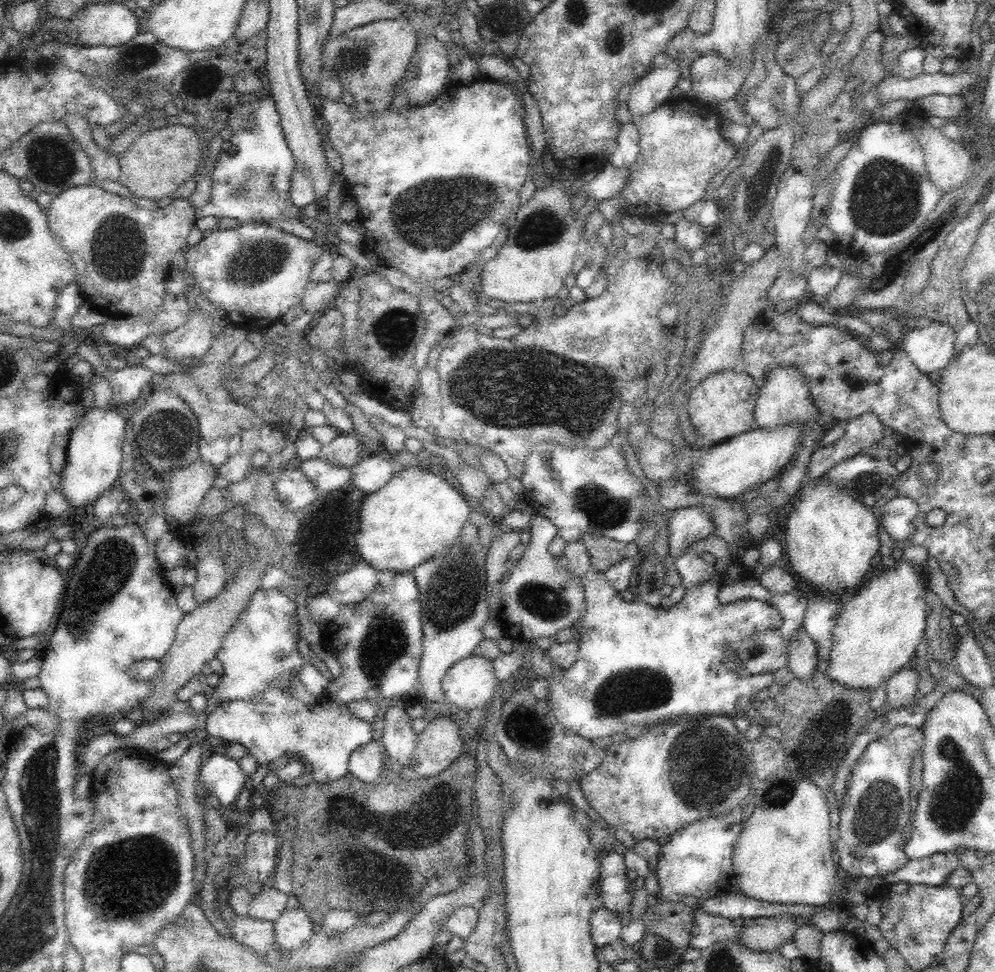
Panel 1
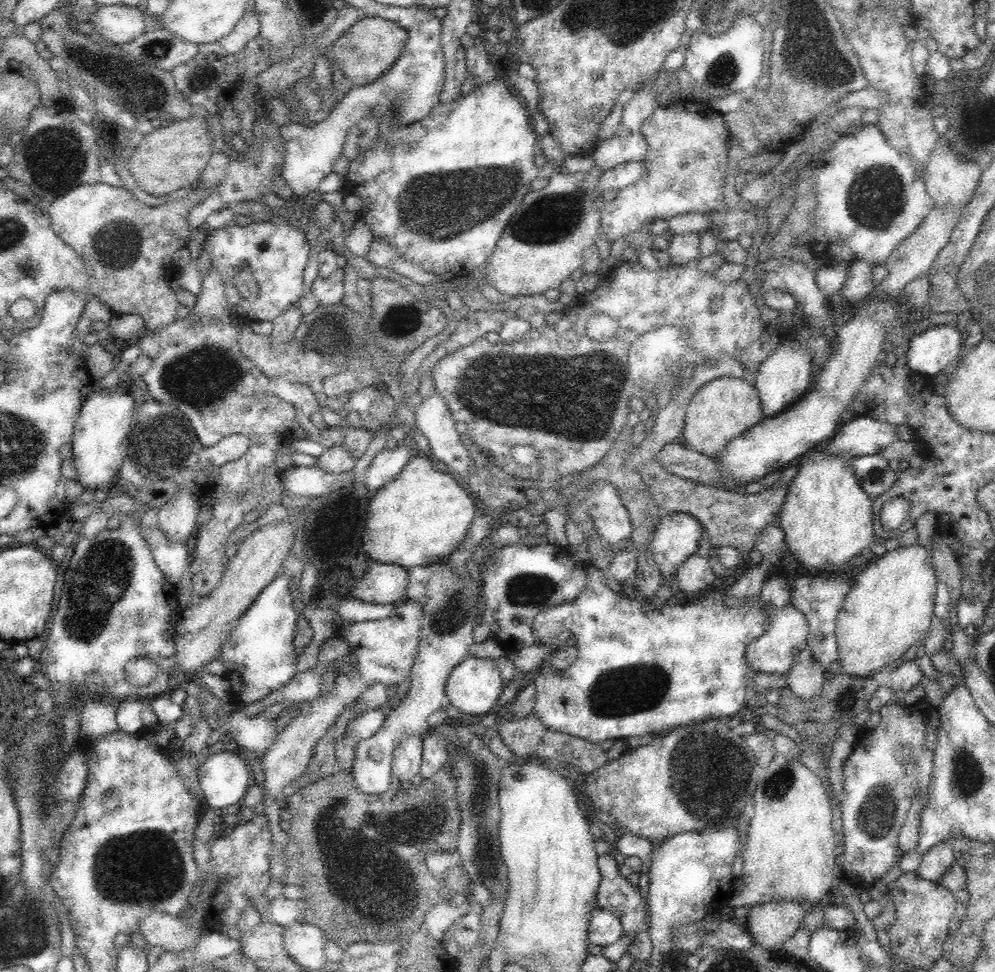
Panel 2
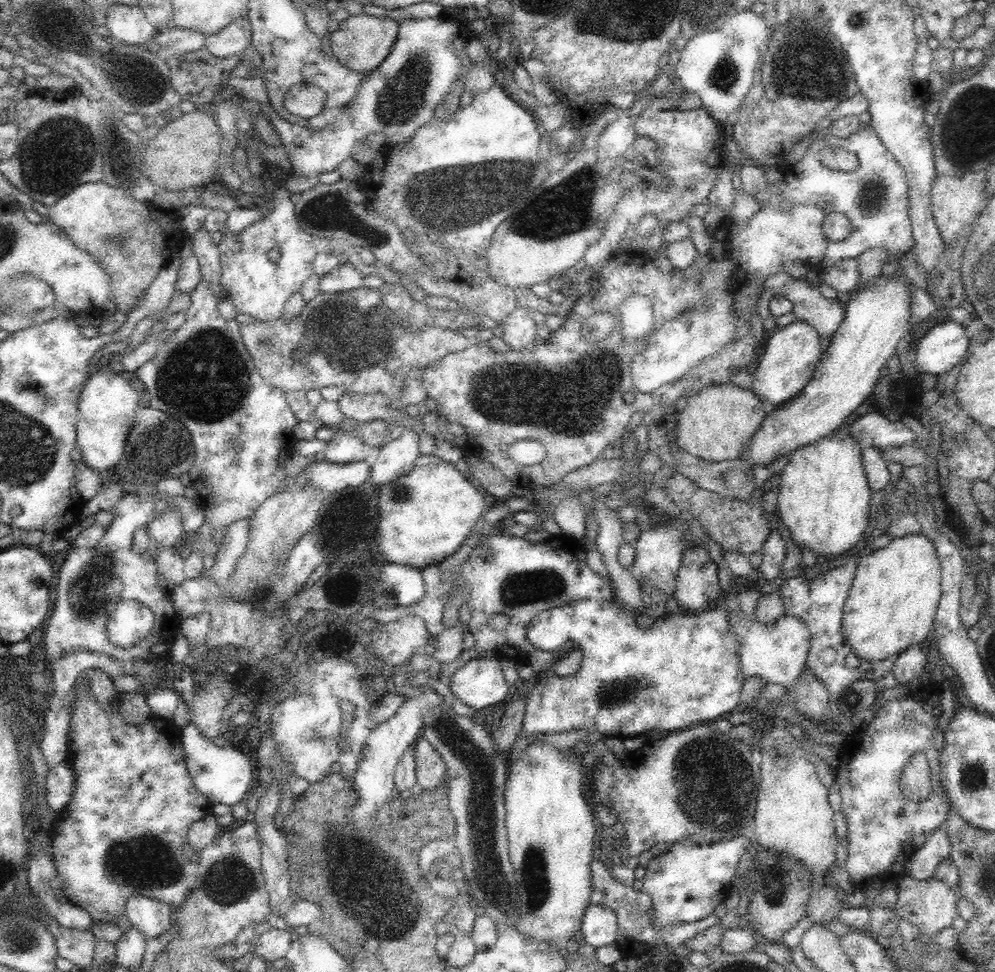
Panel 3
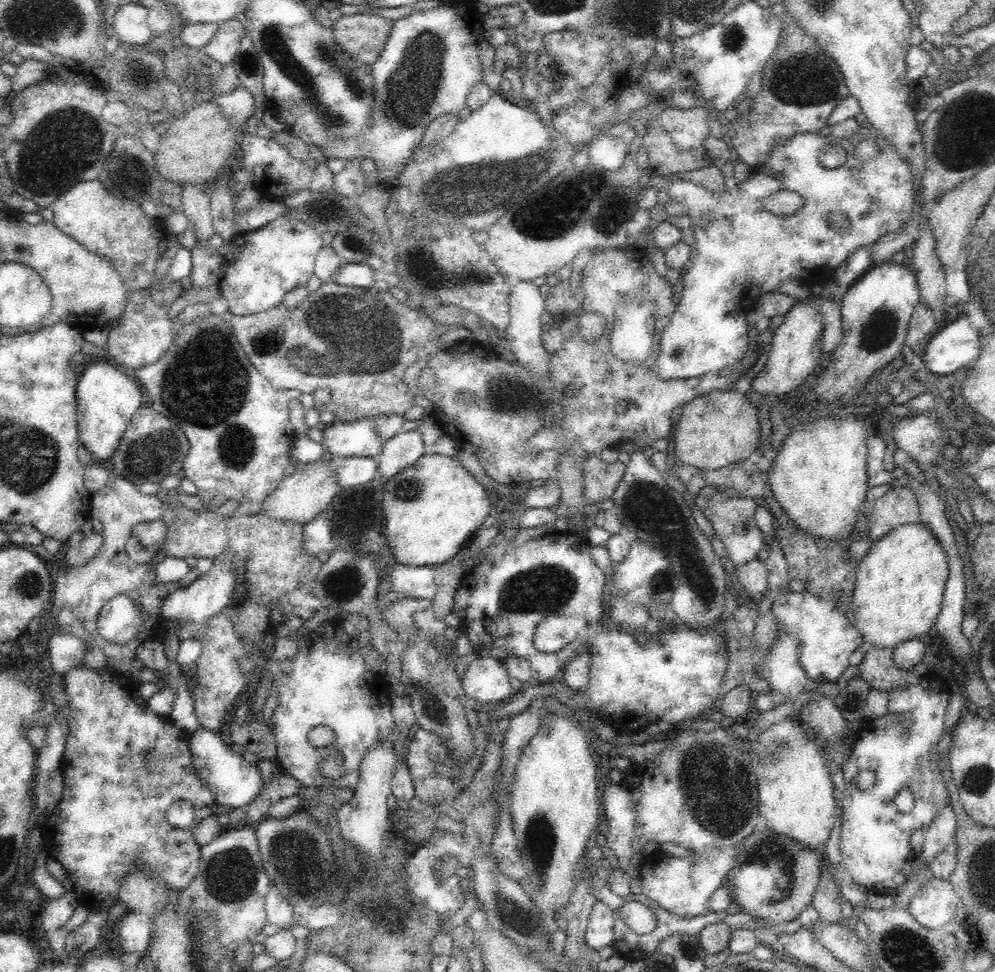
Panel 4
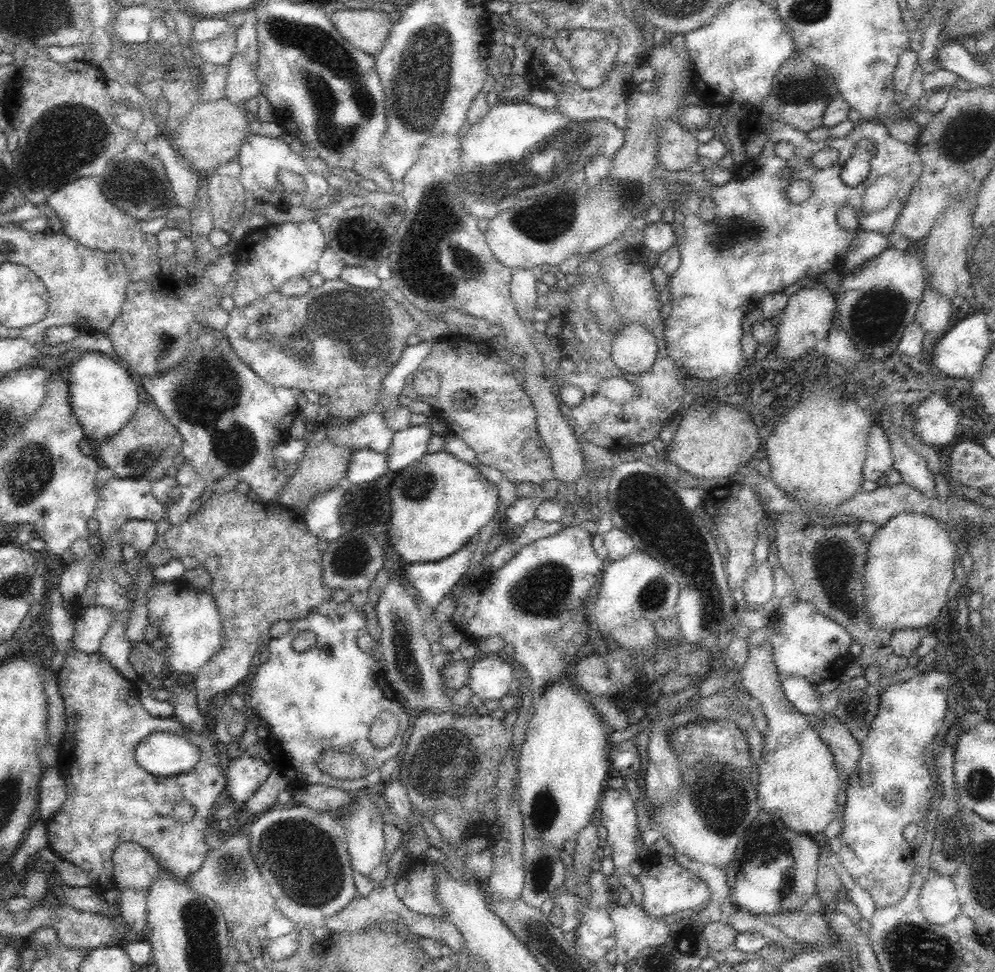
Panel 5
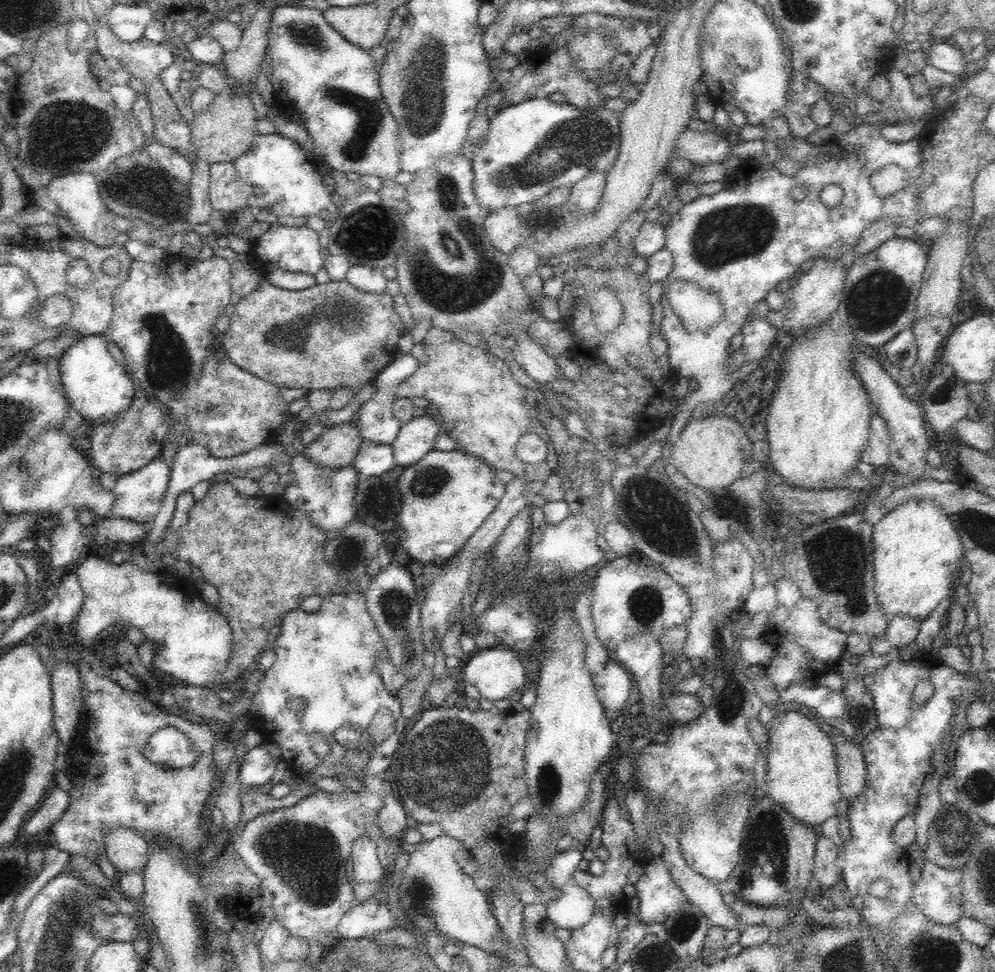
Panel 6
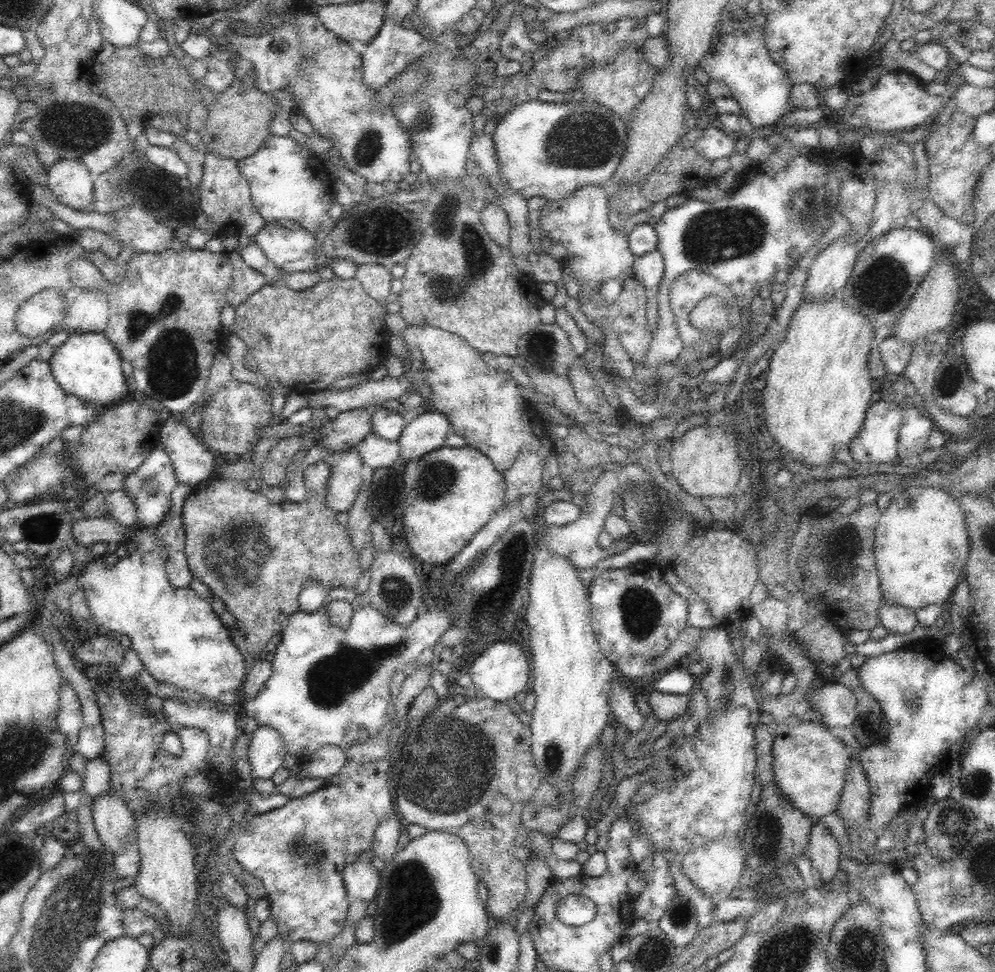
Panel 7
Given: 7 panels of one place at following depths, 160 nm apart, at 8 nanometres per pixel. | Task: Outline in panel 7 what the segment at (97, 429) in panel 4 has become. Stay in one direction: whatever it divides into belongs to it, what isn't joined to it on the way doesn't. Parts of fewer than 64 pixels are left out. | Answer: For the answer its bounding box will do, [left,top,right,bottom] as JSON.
[47,332,128,408]

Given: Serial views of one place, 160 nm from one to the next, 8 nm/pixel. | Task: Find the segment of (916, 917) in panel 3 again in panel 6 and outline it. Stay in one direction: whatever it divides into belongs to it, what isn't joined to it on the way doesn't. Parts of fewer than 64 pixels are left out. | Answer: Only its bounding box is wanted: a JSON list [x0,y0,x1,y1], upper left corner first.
[914,862,963,924]

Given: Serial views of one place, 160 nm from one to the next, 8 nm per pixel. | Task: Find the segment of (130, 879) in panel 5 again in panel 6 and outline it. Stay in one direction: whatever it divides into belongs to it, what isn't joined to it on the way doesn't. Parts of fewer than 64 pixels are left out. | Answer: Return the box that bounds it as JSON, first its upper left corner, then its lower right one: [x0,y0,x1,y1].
[104,826,150,872]

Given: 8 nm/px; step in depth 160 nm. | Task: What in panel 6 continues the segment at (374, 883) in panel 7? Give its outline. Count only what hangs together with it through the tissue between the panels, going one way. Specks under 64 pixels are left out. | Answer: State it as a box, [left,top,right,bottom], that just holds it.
[349,836,384,886]

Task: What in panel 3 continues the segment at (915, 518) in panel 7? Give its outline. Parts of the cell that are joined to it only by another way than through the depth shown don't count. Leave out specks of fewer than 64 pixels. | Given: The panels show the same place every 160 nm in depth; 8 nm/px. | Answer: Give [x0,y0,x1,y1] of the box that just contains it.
[842,532,941,684]

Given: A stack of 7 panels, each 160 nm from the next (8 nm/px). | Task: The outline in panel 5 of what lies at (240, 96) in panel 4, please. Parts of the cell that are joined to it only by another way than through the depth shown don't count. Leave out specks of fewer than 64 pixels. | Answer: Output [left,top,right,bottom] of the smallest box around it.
[225,54,261,107]

